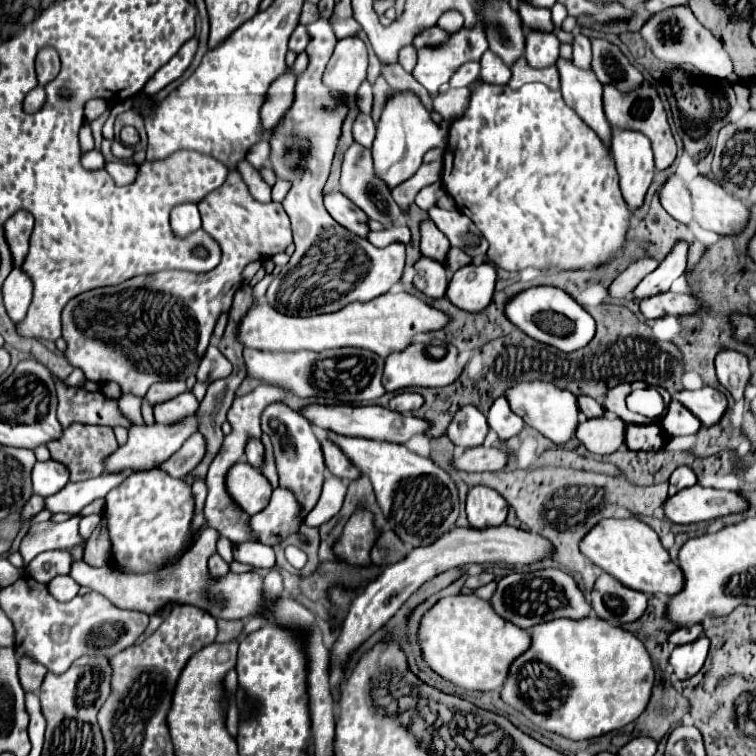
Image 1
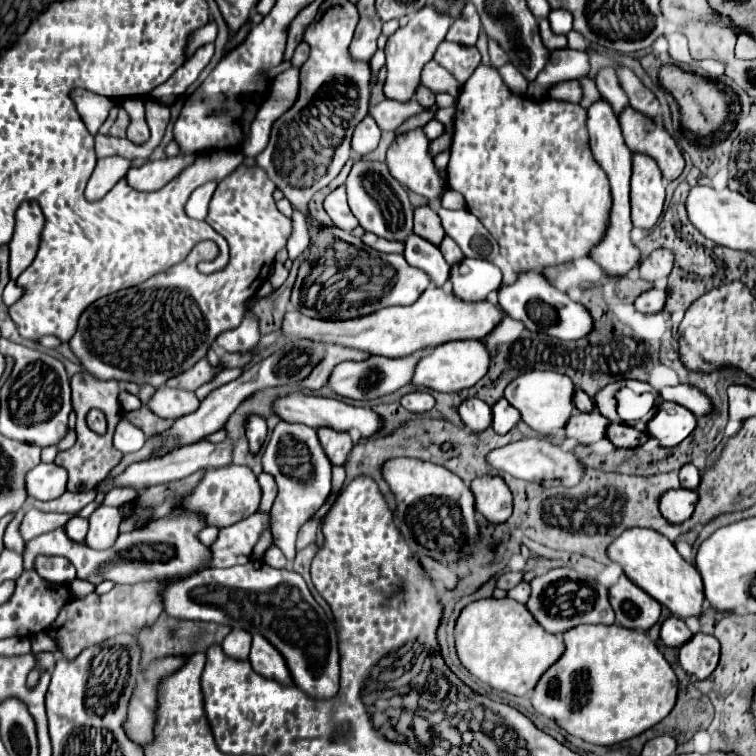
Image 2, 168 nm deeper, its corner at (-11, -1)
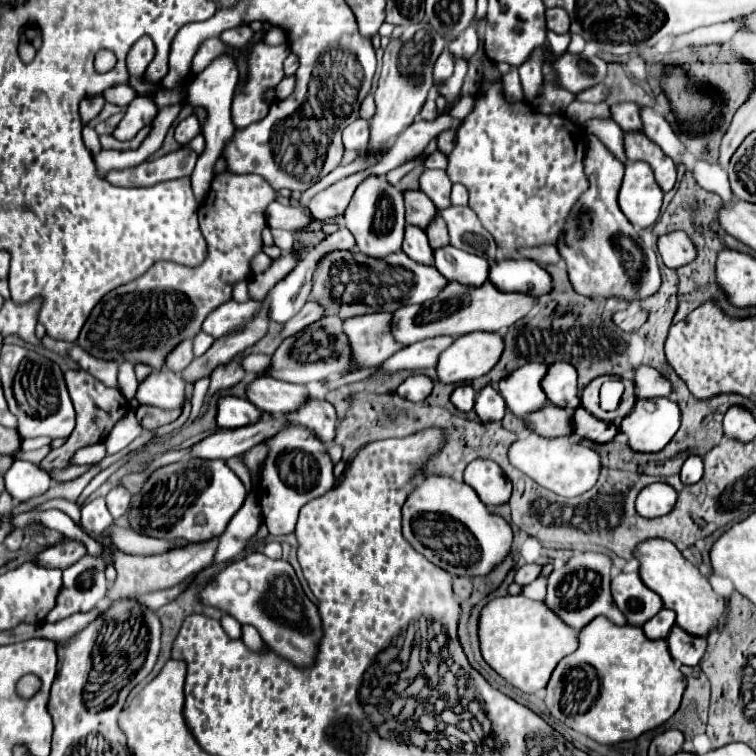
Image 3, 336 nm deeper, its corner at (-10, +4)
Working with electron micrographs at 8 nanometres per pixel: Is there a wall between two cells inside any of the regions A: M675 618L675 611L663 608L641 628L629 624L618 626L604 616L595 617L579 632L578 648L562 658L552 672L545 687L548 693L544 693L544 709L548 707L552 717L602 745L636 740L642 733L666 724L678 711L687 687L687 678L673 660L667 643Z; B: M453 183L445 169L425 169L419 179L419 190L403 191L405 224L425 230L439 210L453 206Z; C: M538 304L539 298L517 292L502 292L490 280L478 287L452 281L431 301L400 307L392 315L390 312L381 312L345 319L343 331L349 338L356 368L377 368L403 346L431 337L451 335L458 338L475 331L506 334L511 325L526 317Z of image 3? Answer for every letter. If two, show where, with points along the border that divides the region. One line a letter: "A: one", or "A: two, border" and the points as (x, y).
A: two, border (642, 628), (649, 638), (666, 639)
B: two, border (419, 190), (429, 199), (439, 209)
C: two, border (392, 315), (390, 332), (403, 345)

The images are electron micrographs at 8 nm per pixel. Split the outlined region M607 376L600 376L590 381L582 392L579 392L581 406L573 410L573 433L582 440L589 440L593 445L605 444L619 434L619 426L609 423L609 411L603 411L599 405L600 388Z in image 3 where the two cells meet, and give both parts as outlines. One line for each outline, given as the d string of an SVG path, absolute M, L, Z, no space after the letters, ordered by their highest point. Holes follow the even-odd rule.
M600 376L597 379L590 381L582 392L579 392L581 407L584 407L586 411L590 412L593 417L601 419L601 421L610 421L609 411L603 411L599 405L599 394L600 388L604 381L606 381L607 376Z
M578 406L573 410L573 433L582 440L589 440L593 445L605 444L619 434L619 426L593 417L584 407Z

